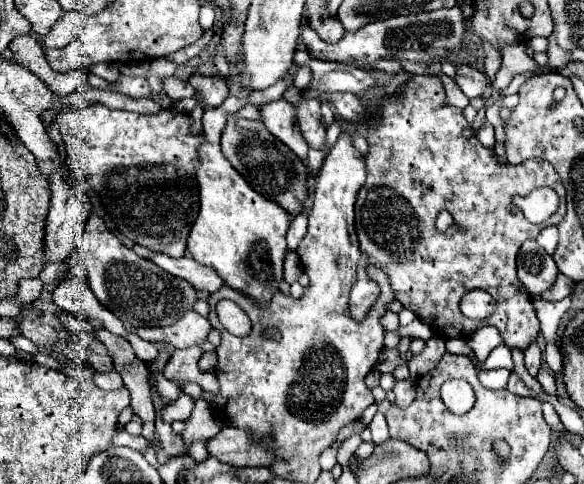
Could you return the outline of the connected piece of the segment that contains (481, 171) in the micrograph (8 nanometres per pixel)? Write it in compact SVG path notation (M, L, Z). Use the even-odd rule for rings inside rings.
M414 75L406 83L404 93L384 97L378 119L364 121L360 129L370 149L364 157L368 179L356 199L356 233L362 257L358 261L358 281L350 291L350 317L354 321L362 321L380 295L378 285L366 277L366 265L374 263L390 275L390 283L394 283L394 297L404 307L416 311L416 315L422 315L422 321L428 323L436 335L468 337L482 325L494 325L502 333L504 345L524 351L532 341L536 341L540 321L534 313L534 303L530 303L530 293L522 283L518 283L516 255L526 239L536 239L544 227L556 225L566 213L566 191L554 167L540 159L528 159L520 165L502 165L496 161L494 149L484 147L478 139L466 139L464 131L468 129L468 123L458 107L444 103L442 81L434 75ZM544 185L558 193L560 205L546 223L532 225L512 199L516 195L524 197L532 189ZM442 209L454 217L454 225L448 227L446 233L436 229L436 217ZM472 289L488 291L496 301L496 311L482 321L464 317L458 307L462 295Z

